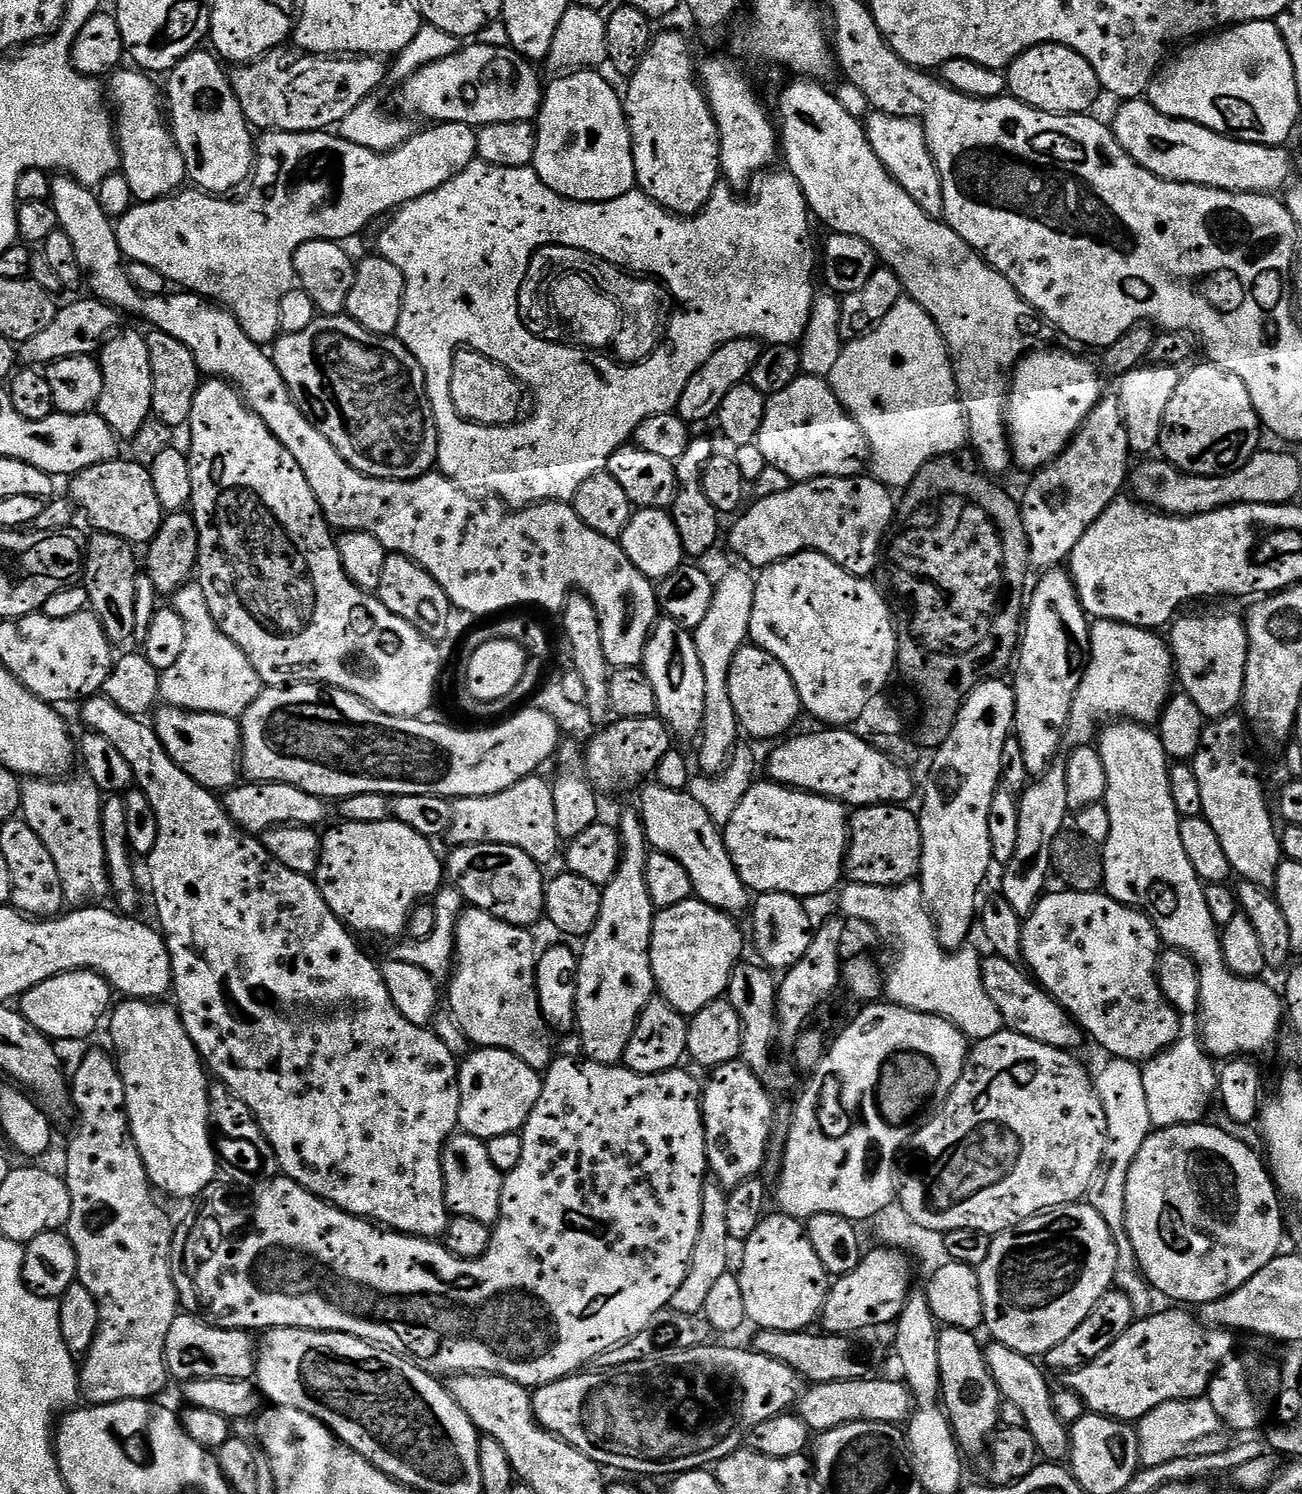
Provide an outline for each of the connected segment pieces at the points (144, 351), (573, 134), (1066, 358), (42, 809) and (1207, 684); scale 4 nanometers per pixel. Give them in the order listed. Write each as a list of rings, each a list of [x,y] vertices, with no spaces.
[[[117,331],[98,353],[102,370],[102,398],[98,415],[111,426],[121,441],[131,441],[152,416],[152,371],[148,341],[136,332]]]
[[[579,70],[573,71],[571,74],[561,75],[556,78],[552,85],[545,87],[542,92],[540,101],[540,114],[536,117],[534,123],[536,126],[536,149],[534,150],[534,158],[531,167],[536,169],[538,178],[542,178],[542,182],[546,182],[546,186],[550,186],[550,190],[554,190],[554,194],[558,194],[567,200],[576,200],[580,204],[601,204],[602,202],[610,202],[614,198],[622,198],[626,193],[636,188],[636,171],[634,170],[634,154],[632,153],[632,135],[628,129],[628,120],[624,117],[624,101],[621,93],[616,93],[616,88],[604,76],[599,76],[600,72],[596,70]]]
[[[1042,348],[1029,351],[1015,369],[1006,417],[1015,467],[1031,470],[1046,467],[1064,451],[1106,392],[1099,370],[1086,357],[1060,348]]]
[[[80,774],[77,780],[73,778],[28,778],[22,783],[22,806],[20,816],[42,838],[46,850],[50,850],[50,858],[54,858],[54,866],[58,866],[58,878],[62,878],[62,894],[64,903],[69,909],[91,908],[99,905],[100,900],[110,892],[108,882],[108,863],[106,848],[102,838],[102,818],[100,805],[102,793],[87,775]]]
[[[1204,612],[1201,616],[1184,616],[1171,625],[1170,631],[1170,647],[1172,649],[1172,663],[1176,666],[1175,679],[1182,687],[1183,695],[1190,698],[1190,702],[1194,702],[1194,706],[1198,706],[1198,710],[1202,710],[1202,714],[1209,721],[1220,720],[1223,716],[1233,715],[1241,707],[1244,698],[1244,679],[1246,678],[1246,658],[1248,657],[1248,631],[1244,625],[1244,620],[1241,617],[1236,617],[1232,612]]]

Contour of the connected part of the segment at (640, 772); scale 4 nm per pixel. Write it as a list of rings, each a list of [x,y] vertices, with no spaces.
[[[657,715],[625,720],[616,718],[604,727],[608,726],[589,742],[588,748],[586,744],[582,752],[583,771],[597,793],[616,792],[619,788],[632,788],[640,783],[643,785],[655,773],[660,759],[673,751],[674,737]]]

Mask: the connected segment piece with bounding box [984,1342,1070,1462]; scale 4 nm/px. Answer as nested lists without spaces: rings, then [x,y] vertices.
[[[995,1342],[989,1345],[984,1348],[984,1357],[1001,1397],[1018,1406],[1018,1411],[1022,1413],[1024,1419],[1024,1427],[1030,1430],[1030,1434],[1034,1434],[1034,1442],[1038,1446],[1040,1456],[1048,1462],[1063,1461],[1070,1447],[1070,1428],[1054,1414],[1053,1389],[1048,1388],[1048,1380],[1044,1377],[1045,1369],[1040,1369],[1036,1365],[1039,1363],[1033,1357],[1023,1356],[1018,1350],[1010,1350]]]

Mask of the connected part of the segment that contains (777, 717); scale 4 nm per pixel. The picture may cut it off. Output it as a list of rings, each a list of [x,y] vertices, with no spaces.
[[[751,642],[734,654],[734,662],[730,666],[730,702],[734,702],[734,714],[741,729],[745,733],[748,731],[753,741],[776,742],[787,737],[793,731],[791,728],[795,726],[796,719],[802,716],[798,690],[794,686],[794,678],[786,674],[786,666]]]

